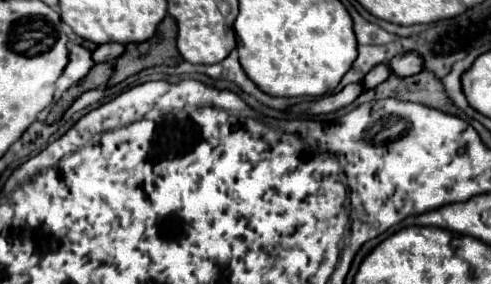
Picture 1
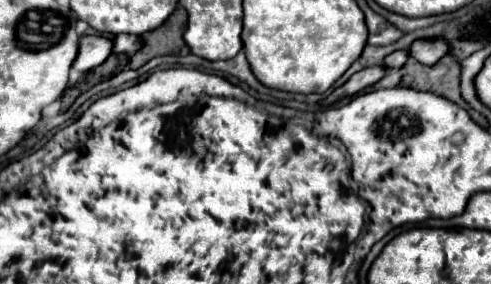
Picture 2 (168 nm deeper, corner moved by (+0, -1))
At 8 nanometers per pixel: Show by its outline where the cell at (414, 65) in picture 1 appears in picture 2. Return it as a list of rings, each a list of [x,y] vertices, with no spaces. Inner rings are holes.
[[[435,38],[435,40],[415,40],[409,48],[409,56],[415,58],[417,62],[425,64],[425,66],[433,66],[439,58],[443,58],[447,54],[449,46],[445,40]]]

